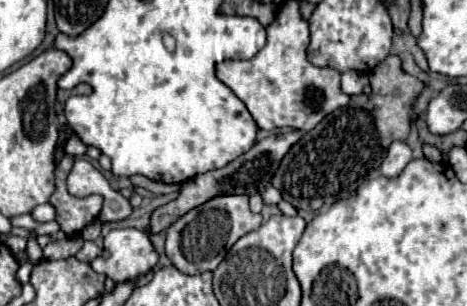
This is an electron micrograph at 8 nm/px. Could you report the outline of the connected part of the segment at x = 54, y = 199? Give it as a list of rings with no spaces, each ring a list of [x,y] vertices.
[[[65,155],[55,169],[55,193],[51,195],[49,203],[57,211],[57,223],[61,231],[69,237],[81,235],[81,231],[91,225],[103,205],[101,195],[87,195],[87,197],[73,197],[67,191],[67,175],[73,167],[73,157]]]

